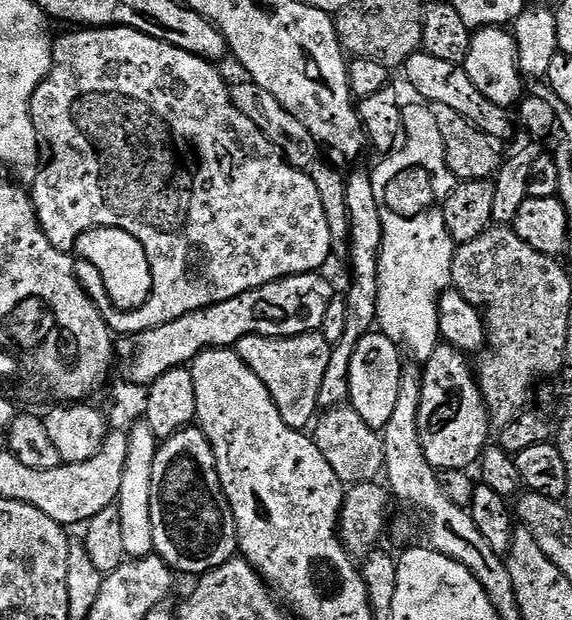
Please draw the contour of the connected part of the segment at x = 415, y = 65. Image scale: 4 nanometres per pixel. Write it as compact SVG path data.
M423 50L410 54L402 65L402 73L408 79L408 84L417 92L421 101L429 105L441 104L450 106L453 110L458 110L462 118L466 118L478 130L482 130L486 135L492 137L493 141L508 140L512 136L512 120L509 109L498 106L470 82L470 74L459 64L445 62L443 58L434 58L434 54Z

